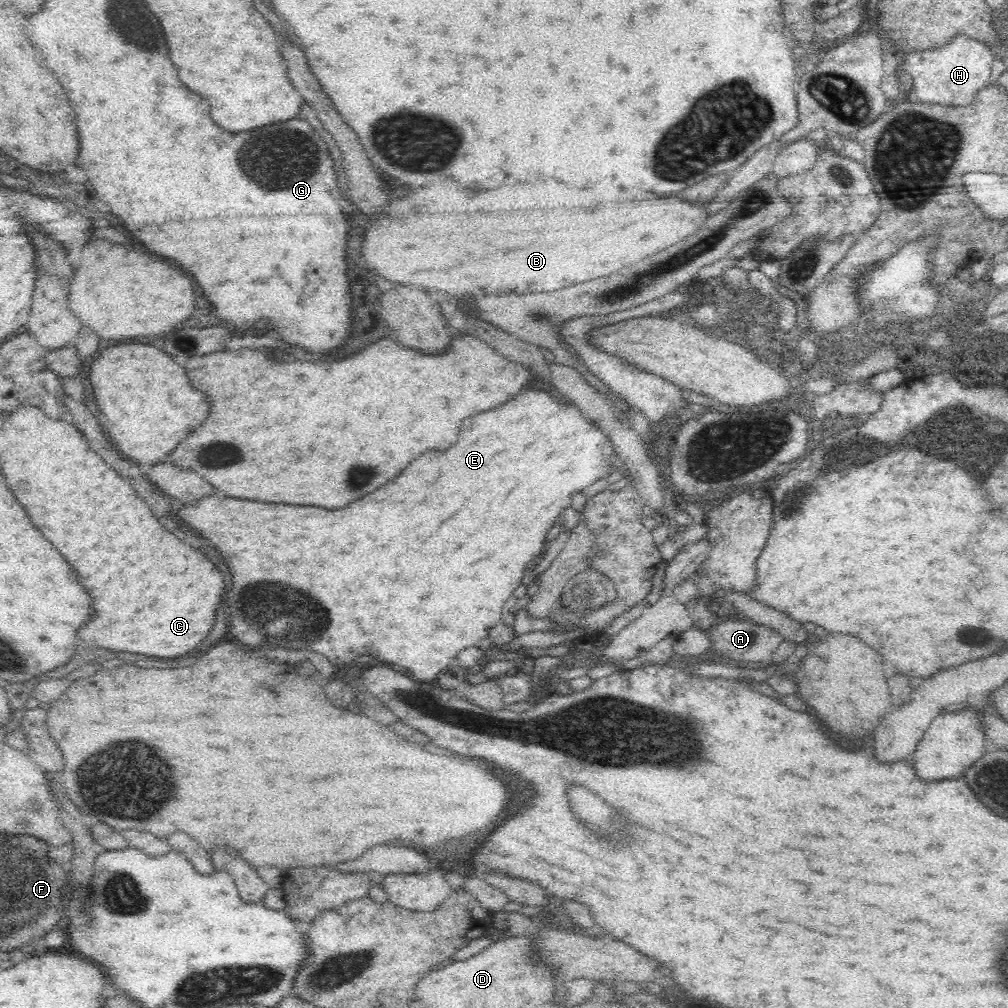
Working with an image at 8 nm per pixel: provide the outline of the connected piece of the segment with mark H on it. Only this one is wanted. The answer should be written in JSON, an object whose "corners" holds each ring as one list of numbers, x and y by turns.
{"corners":[[964,34,954,36,949,43,944,46,936,47,934,50,926,49,924,52,908,51,905,54,904,64,902,68,908,72,914,80,910,97,923,102,941,104,944,106,968,106,972,104,972,100,983,89,990,85,990,71,994,55,990,46,986,43,977,41,974,38,968,38]]}

